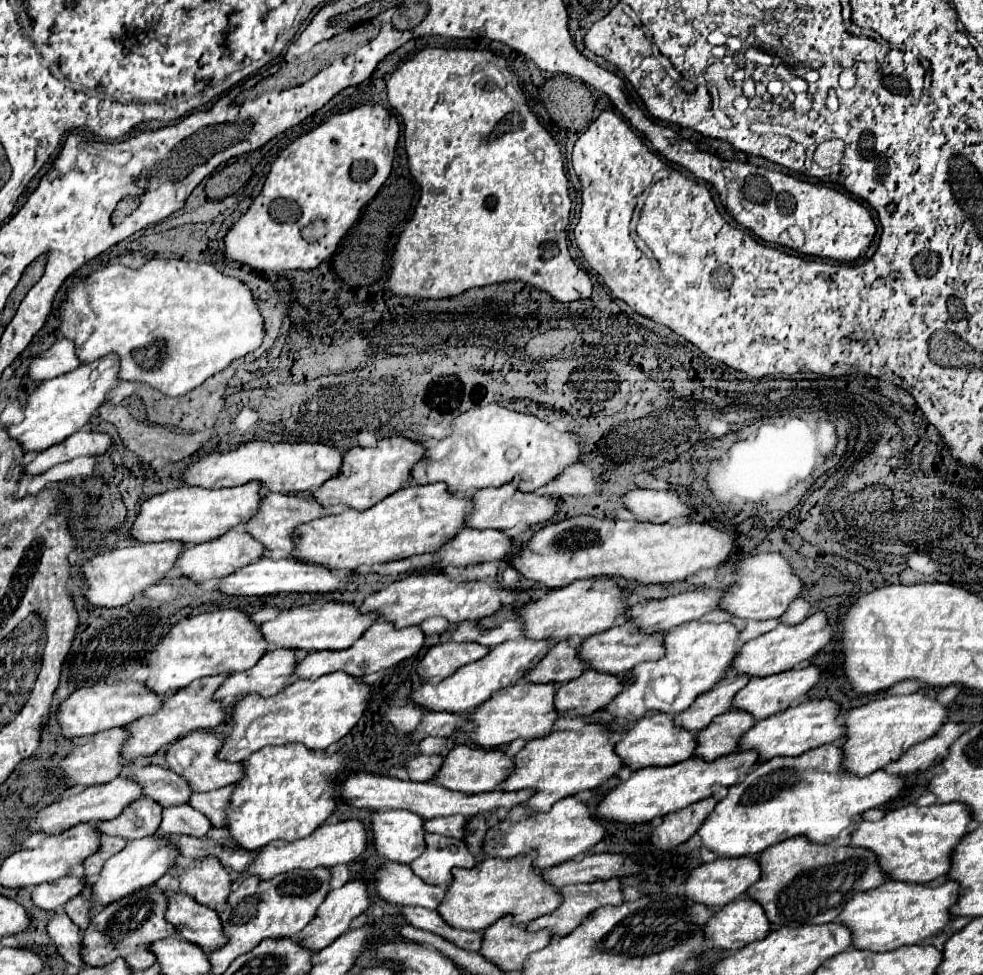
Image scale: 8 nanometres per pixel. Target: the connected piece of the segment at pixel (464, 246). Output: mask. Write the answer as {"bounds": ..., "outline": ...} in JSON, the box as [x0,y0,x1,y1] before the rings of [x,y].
{"bounds":[383,48,591,302],"outline":[[[425,48],[413,58],[405,60],[389,78],[387,82],[387,98],[389,106],[401,116],[403,120],[403,136],[405,136],[405,150],[409,162],[409,174],[421,186],[419,202],[413,210],[413,216],[407,220],[397,244],[391,252],[391,268],[383,284],[383,292],[391,296],[415,296],[415,298],[449,298],[459,296],[461,292],[477,286],[497,284],[497,282],[511,282],[521,280],[533,288],[543,288],[559,302],[573,302],[579,298],[591,296],[591,278],[585,270],[581,270],[567,246],[567,224],[571,212],[571,198],[567,192],[567,176],[563,170],[563,158],[559,146],[551,138],[551,134],[541,126],[537,116],[529,110],[527,100],[513,80],[513,72],[507,68],[505,58],[491,54],[489,50],[469,50],[469,48]]]}

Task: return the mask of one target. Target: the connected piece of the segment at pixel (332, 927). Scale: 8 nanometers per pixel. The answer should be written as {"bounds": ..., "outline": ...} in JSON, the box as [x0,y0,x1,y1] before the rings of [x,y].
{"bounds":[297,878,371,950],"outline":[[[361,878],[349,880],[341,888],[329,892],[329,896],[325,898],[325,902],[319,906],[317,918],[313,918],[313,922],[309,926],[305,926],[305,930],[301,930],[297,934],[297,940],[301,940],[311,950],[321,950],[321,948],[329,946],[329,942],[333,942],[337,936],[341,936],[343,932],[347,932],[349,926],[351,926],[351,922],[353,922],[353,918],[357,918],[359,914],[363,914],[369,908],[369,904],[371,904],[371,896],[369,896],[367,882],[361,880]]]}

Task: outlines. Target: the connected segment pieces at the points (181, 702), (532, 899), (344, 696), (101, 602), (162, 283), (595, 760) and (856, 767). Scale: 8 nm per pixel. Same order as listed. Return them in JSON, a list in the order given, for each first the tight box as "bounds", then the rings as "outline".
[{"bounds":[123,672,231,760],"outline":[[[231,672],[229,674],[217,674],[217,676],[205,676],[205,678],[199,678],[197,682],[191,682],[187,688],[177,690],[173,696],[171,694],[165,696],[165,702],[157,714],[139,718],[127,726],[131,732],[131,738],[123,748],[123,756],[129,760],[137,758],[137,756],[149,756],[149,754],[155,754],[159,748],[187,736],[193,730],[215,728],[217,724],[225,722],[229,718],[225,712],[225,706],[219,700],[215,700],[213,696],[215,696],[217,688],[229,676],[231,676]]]},{"bounds":[437,852,563,930],"outline":[[[535,852],[519,854],[517,858],[485,858],[475,868],[453,868],[453,884],[447,890],[445,902],[437,912],[455,928],[485,930],[495,920],[513,914],[517,924],[529,924],[541,914],[553,912],[563,902],[563,894],[557,892],[545,878],[543,870],[535,864]]]},{"bounds":[219,672,373,762],"outline":[[[345,672],[325,674],[317,680],[295,680],[281,694],[271,698],[247,694],[233,708],[233,730],[221,748],[219,758],[229,762],[243,762],[263,746],[277,746],[287,742],[301,742],[313,750],[325,750],[333,742],[347,736],[351,728],[363,718],[371,696],[373,684],[359,682],[359,678]]]},{"bounds":[83,542,185,608],"outline":[[[155,542],[155,544],[127,546],[127,548],[99,554],[83,564],[83,576],[87,578],[89,584],[85,598],[95,606],[105,606],[105,608],[125,606],[137,596],[143,596],[147,586],[165,580],[167,572],[175,566],[183,550],[185,550],[183,542]]]},{"bounds":[29,260,265,396],"outline":[[[149,260],[147,264],[143,264],[141,268],[137,270],[129,270],[125,268],[123,264],[115,264],[115,266],[107,266],[103,270],[97,270],[93,272],[91,276],[85,278],[85,282],[81,282],[79,286],[75,286],[67,300],[61,304],[61,314],[63,314],[63,320],[61,320],[61,332],[63,336],[67,338],[59,338],[43,356],[35,358],[29,366],[29,378],[33,380],[49,380],[49,378],[55,378],[55,376],[61,376],[65,372],[71,372],[75,370],[77,366],[81,366],[81,360],[83,362],[93,362],[101,356],[107,356],[109,352],[117,352],[121,356],[121,380],[137,380],[137,382],[145,382],[157,390],[161,390],[163,394],[169,394],[169,396],[181,396],[181,394],[187,394],[189,390],[197,388],[199,384],[203,384],[209,376],[221,372],[225,366],[229,366],[233,360],[237,358],[243,358],[245,354],[257,350],[261,344],[263,344],[263,338],[265,338],[265,320],[261,316],[261,310],[259,310],[259,300],[253,296],[251,288],[245,284],[245,282],[239,282],[237,278],[233,276],[225,276],[223,272],[219,272],[213,264],[207,264],[207,262],[187,262],[187,260]]]},{"bounds":[499,724,625,812],"outline":[[[587,724],[581,734],[565,730],[565,732],[553,732],[545,738],[529,740],[527,746],[515,756],[515,762],[517,762],[515,772],[507,782],[503,782],[503,786],[513,788],[499,788],[499,790],[533,788],[535,794],[527,802],[529,810],[533,812],[549,812],[551,806],[561,798],[597,788],[609,778],[617,776],[621,768],[625,768],[625,762],[617,758],[615,744],[611,742],[611,732],[605,724]]]},{"bounds":[843,692,949,776],"outline":[[[913,692],[907,696],[887,696],[881,700],[867,702],[865,706],[853,708],[845,716],[847,738],[843,742],[845,768],[857,776],[885,768],[905,754],[911,746],[931,738],[939,732],[949,716],[949,708],[943,706],[937,696],[927,692]]]}]

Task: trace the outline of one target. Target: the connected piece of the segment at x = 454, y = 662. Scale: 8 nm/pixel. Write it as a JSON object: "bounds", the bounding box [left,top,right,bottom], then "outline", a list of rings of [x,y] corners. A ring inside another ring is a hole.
{"bounds":[417,642,491,680],"outline":[[[443,642],[429,648],[417,672],[423,678],[433,678],[433,680],[447,678],[449,674],[455,674],[461,666],[481,660],[483,656],[489,654],[489,650],[491,650],[489,646],[477,642]]]}

